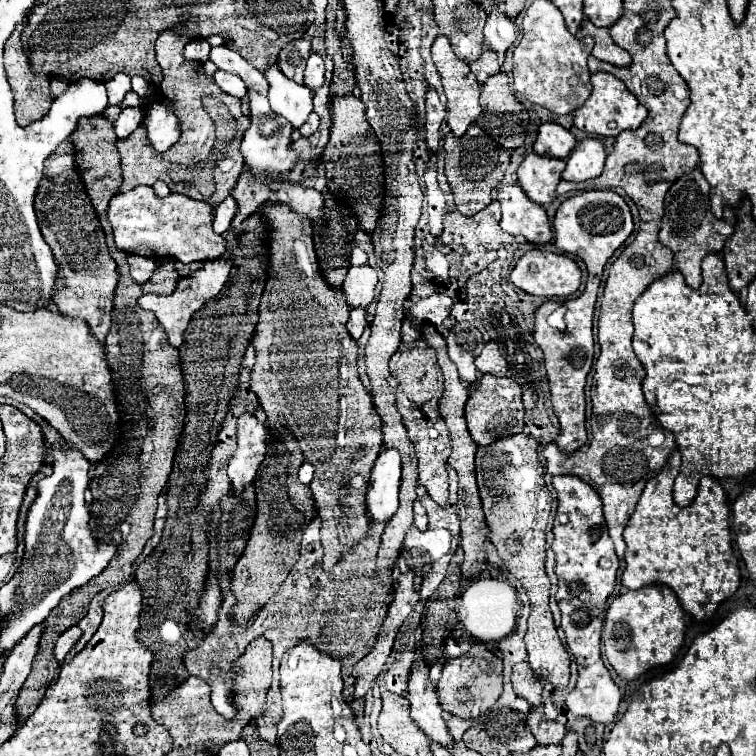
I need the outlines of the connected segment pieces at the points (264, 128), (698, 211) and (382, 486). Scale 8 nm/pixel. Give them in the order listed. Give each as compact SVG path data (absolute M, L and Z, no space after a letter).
M227 46L211 48L209 56L211 56L209 60L219 70L225 70L225 72L241 76L241 80L247 86L247 98L249 98L249 104L251 104L251 114L249 114L251 126L249 126L249 130L243 136L241 154L245 158L245 164L249 166L249 172L251 174L267 174L267 176L279 176L279 174L291 172L293 166L299 160L297 152L291 148L293 126L289 126L289 122L285 122L285 118L281 118L279 114L273 114L273 110L269 108L269 102L267 102L269 84L265 82L265 76L257 68L253 68L247 60L243 60L235 50L229 50Z
M693 168L689 174L683 174L673 182L665 196L665 214L661 220L661 230L659 230L659 240L673 250L675 254L675 264L677 270L685 276L685 282L691 288L701 286L701 260L709 252L721 252L725 238L731 236L733 226L735 226L735 210L725 206L725 216L719 220L711 212L709 204L709 182L703 178L699 168Z
M385 450L379 454L371 468L369 486L365 492L367 514L373 522L387 524L399 506L399 480L401 480L401 456L397 450Z

